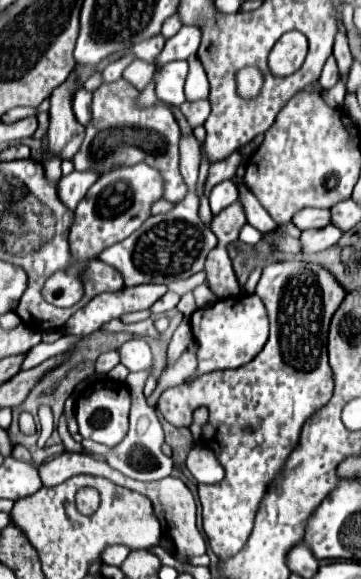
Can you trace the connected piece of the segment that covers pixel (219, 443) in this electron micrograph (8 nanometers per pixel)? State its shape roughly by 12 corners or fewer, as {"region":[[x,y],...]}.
{"region":[[269,263],[271,335],[243,367],[165,389],[173,425],[209,409],[203,529],[237,555],[303,423],[333,395],[327,331],[343,285]]}

